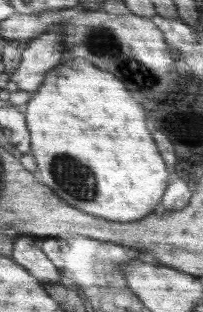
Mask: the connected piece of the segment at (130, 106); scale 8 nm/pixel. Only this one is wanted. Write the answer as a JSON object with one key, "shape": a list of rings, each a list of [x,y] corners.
{"shape":[[[75,57],[71,60],[64,60],[59,66],[47,71],[47,76],[43,78],[41,86],[33,92],[33,96],[29,98],[29,102],[24,105],[23,112],[26,117],[27,129],[30,133],[31,153],[35,157],[37,167],[39,168],[37,178],[57,193],[57,196],[61,197],[61,200],[65,200],[68,205],[76,207],[76,209],[85,213],[111,221],[130,222],[140,220],[151,214],[151,212],[155,212],[157,204],[161,201],[161,196],[165,195],[165,191],[168,188],[167,171],[165,171],[167,167],[165,167],[161,154],[157,151],[157,147],[155,147],[155,141],[153,141],[151,133],[147,131],[147,125],[143,121],[145,119],[143,107],[131,97],[131,93],[123,87],[123,83],[115,75],[93,67],[85,58]]]}

